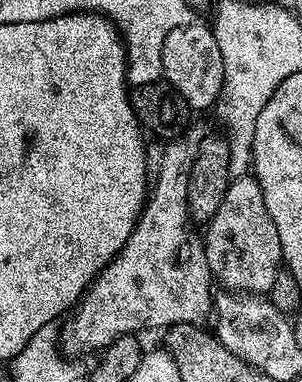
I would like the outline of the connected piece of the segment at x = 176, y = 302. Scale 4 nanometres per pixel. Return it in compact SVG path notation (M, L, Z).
M195 124L185 128L179 136L169 139L164 144L159 183L156 183L147 195L132 237L124 243L121 252L92 281L82 299L75 305L74 311L63 321L59 329L59 349L65 357L80 358L76 356L88 356L91 352L99 354L119 336L139 333L139 328L162 327L163 329L164 312L176 312L174 320L177 324L200 324L207 316L209 319L213 315L214 277L206 262L201 233L199 231L196 233L192 229L194 221L188 215L190 174L194 170L194 158L198 158L198 146L206 135L206 129L200 124Z

